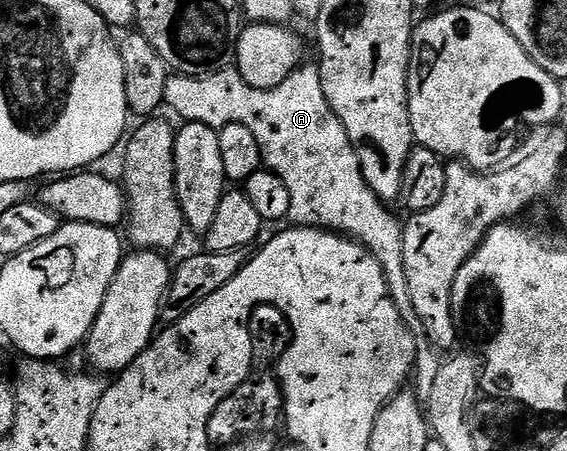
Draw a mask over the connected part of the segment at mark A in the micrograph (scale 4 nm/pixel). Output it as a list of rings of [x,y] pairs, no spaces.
[[[304,63],[298,69],[292,71],[289,79],[285,79],[285,83],[281,83],[272,89],[258,89],[257,87],[249,87],[249,83],[245,83],[245,79],[241,79],[239,70],[234,67],[218,69],[216,73],[209,75],[201,75],[200,77],[184,77],[182,75],[171,75],[167,78],[167,86],[165,87],[165,105],[169,110],[172,109],[177,116],[183,117],[184,122],[192,121],[193,123],[205,123],[214,129],[224,129],[229,123],[241,123],[241,127],[249,127],[249,131],[253,131],[253,136],[257,138],[257,143],[261,143],[261,155],[263,156],[263,164],[268,169],[272,169],[277,176],[285,183],[285,187],[289,187],[289,215],[287,221],[295,227],[306,227],[308,229],[325,229],[333,233],[341,233],[344,237],[351,238],[352,241],[358,241],[359,244],[365,246],[377,260],[383,265],[385,271],[385,279],[387,286],[391,292],[393,303],[397,303],[397,311],[401,315],[401,319],[405,323],[407,332],[413,335],[416,346],[423,347],[428,344],[427,332],[425,331],[425,323],[421,323],[421,315],[417,315],[417,307],[413,307],[413,299],[409,296],[409,279],[405,275],[405,243],[403,242],[403,226],[402,220],[398,221],[393,214],[390,213],[388,202],[382,201],[379,196],[365,183],[363,172],[361,171],[361,163],[357,159],[357,151],[353,147],[353,143],[349,139],[349,135],[345,131],[345,127],[341,123],[341,119],[337,119],[337,115],[333,111],[333,107],[329,107],[329,99],[325,99],[325,87],[321,87],[321,75],[319,74],[318,64]]]

